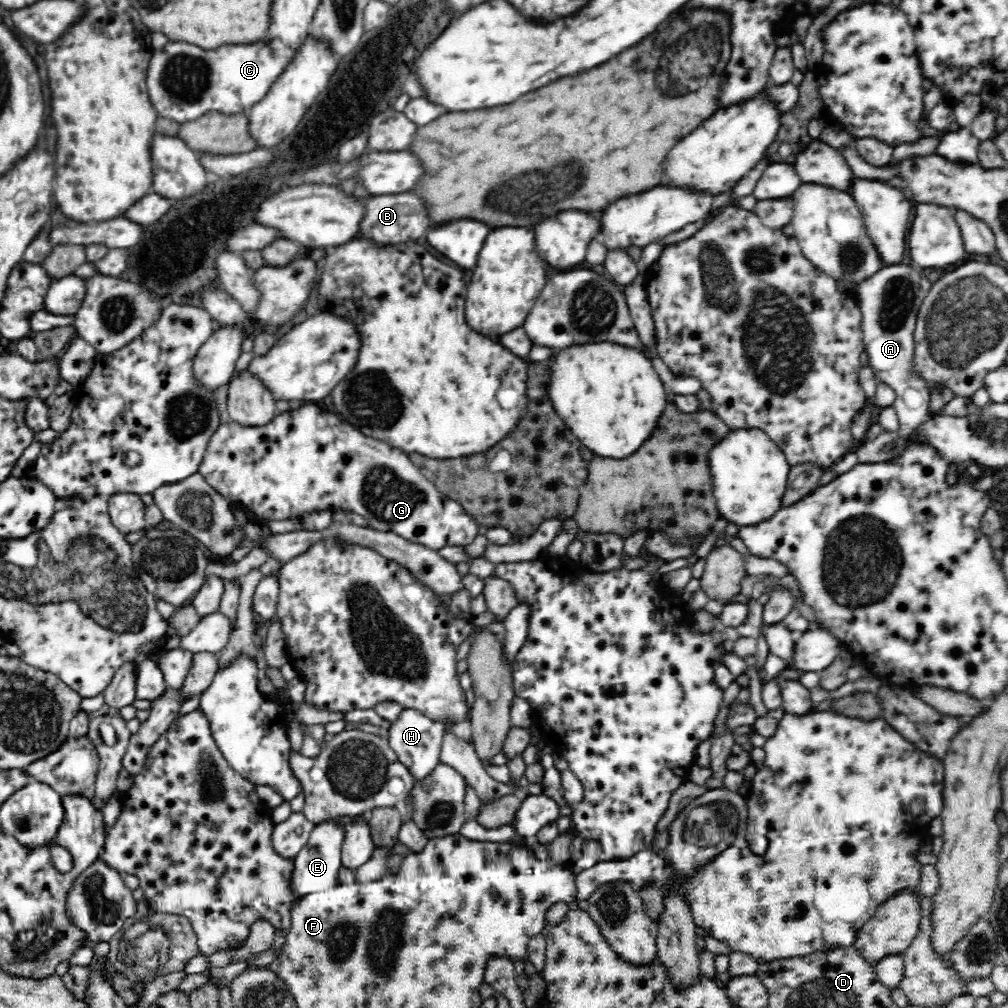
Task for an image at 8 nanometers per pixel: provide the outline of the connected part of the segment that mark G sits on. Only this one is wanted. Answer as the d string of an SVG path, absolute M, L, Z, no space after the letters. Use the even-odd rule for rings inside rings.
M306 402L298 409L289 409L286 412L282 412L266 426L244 426L232 420L228 420L227 423L221 423L208 442L204 460L202 460L202 465L199 467L199 473L204 476L208 484L212 485L216 491L224 495L232 504L254 511L259 518L262 518L263 522L270 519L300 519L304 513L344 508L363 516L367 520L368 526L372 529L395 532L410 541L424 544L424 546L434 550L445 546L468 546L468 544L472 544L472 541L480 532L480 524L468 511L464 510L461 503L456 501L456 499L448 498L442 491L438 490L434 483L426 480L420 470L406 458L406 454L402 454L398 448L388 446L388 443L383 440L366 436L354 430L347 422L343 422L338 415L322 409L316 402Z

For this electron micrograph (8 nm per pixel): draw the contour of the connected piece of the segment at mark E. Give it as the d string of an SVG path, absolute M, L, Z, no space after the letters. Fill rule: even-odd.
M334 820L316 826L311 832L308 842L292 860L293 869L287 888L289 888L289 895L294 903L302 900L308 894L332 890L338 884L338 872L342 868L342 841L343 825L334 822Z

